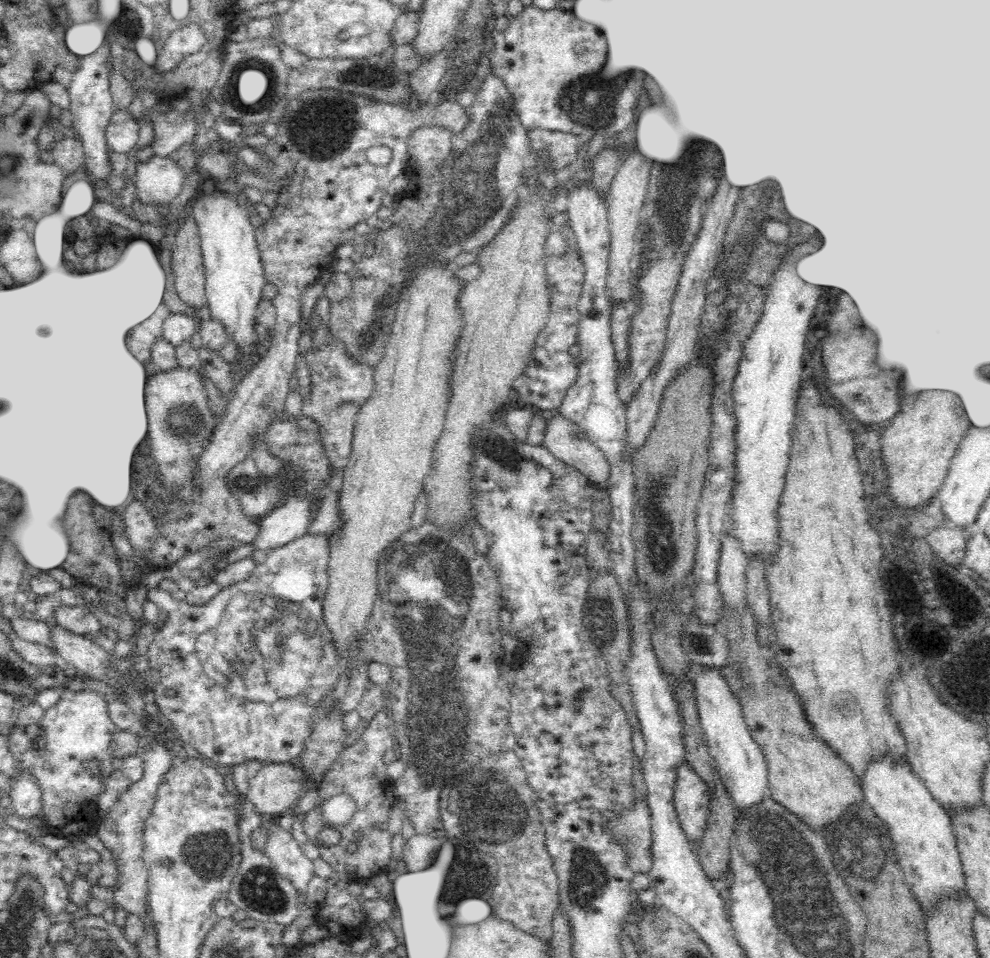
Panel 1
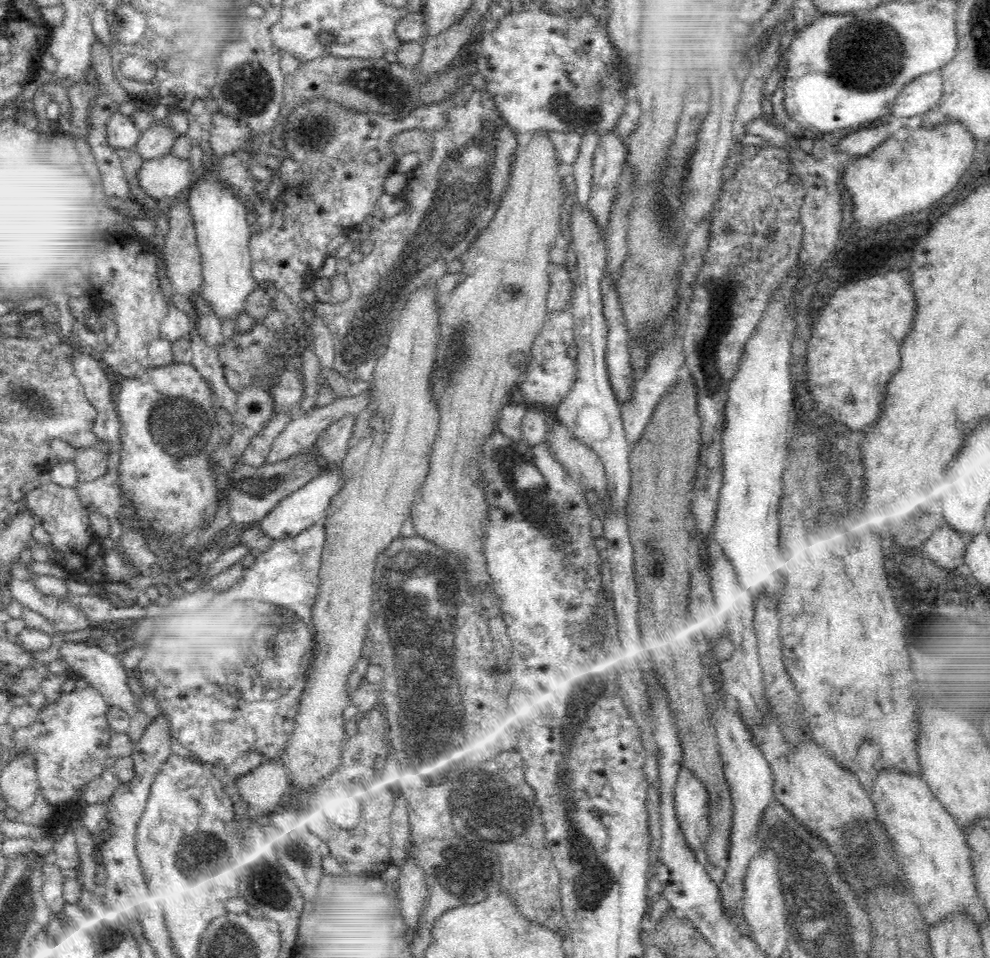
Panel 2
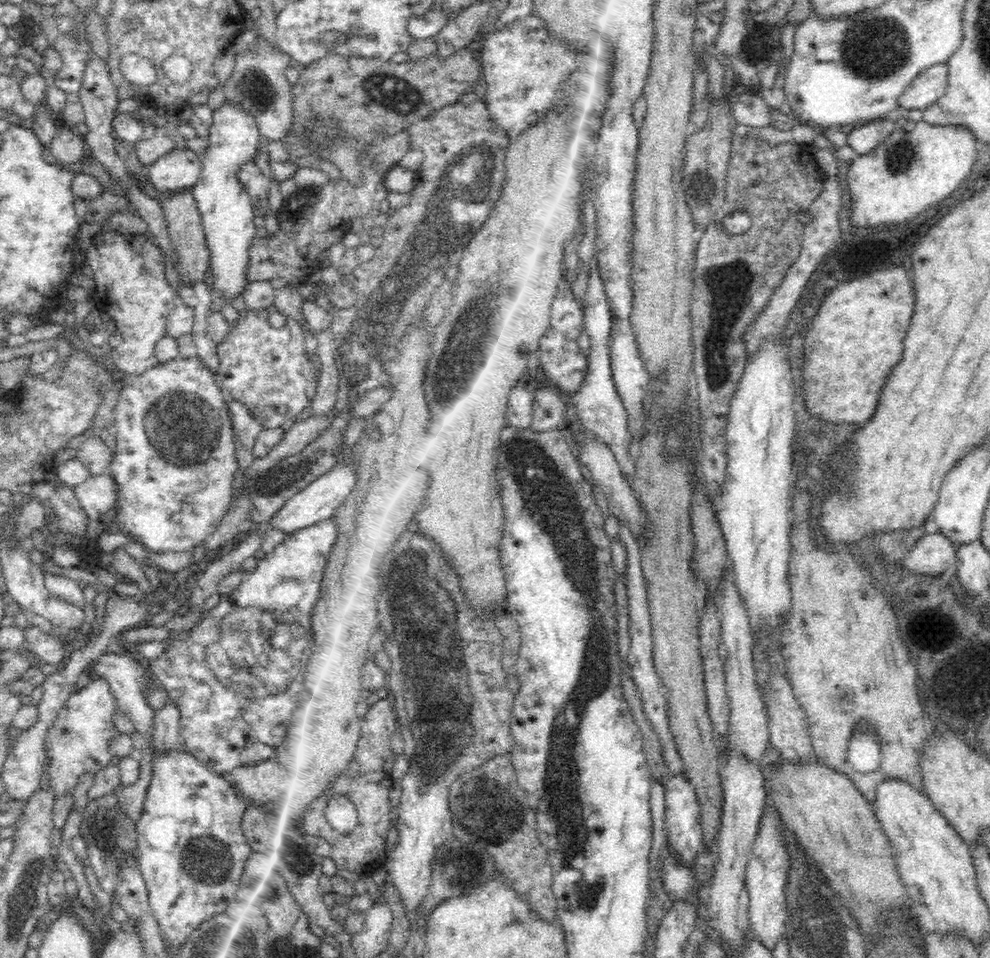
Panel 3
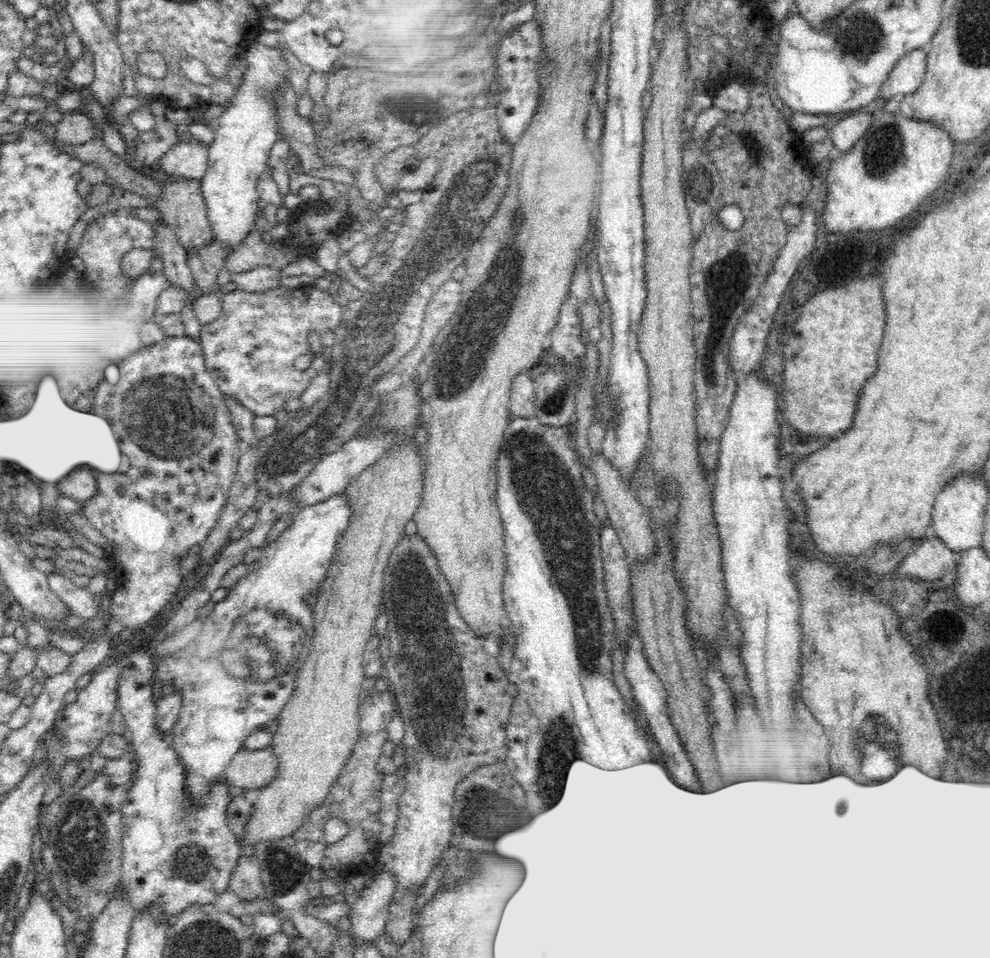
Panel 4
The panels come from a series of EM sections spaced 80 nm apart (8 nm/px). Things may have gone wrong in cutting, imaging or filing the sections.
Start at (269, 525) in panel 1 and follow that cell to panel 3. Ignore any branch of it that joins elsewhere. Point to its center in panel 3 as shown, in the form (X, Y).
(316, 505)

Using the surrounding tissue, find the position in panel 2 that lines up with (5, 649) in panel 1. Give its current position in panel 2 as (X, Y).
(0, 652)

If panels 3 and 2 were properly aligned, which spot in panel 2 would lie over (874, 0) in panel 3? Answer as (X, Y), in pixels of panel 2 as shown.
(866, 8)

